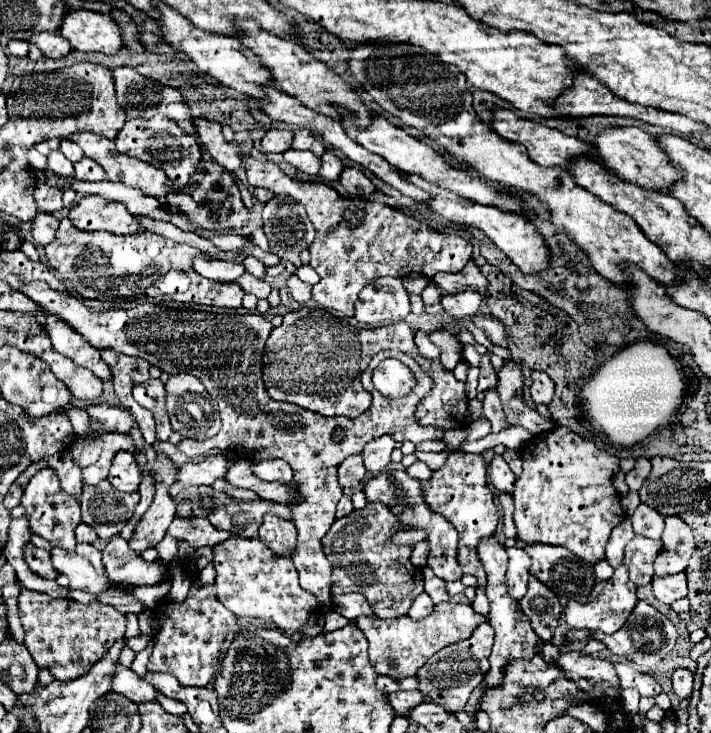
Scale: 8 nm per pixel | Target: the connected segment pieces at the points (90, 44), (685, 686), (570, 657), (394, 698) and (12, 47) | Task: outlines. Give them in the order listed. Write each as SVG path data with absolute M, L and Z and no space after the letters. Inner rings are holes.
M90 10L68 12L58 34L80 52L116 54L124 46L120 26L110 16Z
M676 668L672 672L672 686L674 686L674 692L680 696L680 698L688 698L692 694L692 680L694 680L694 674L688 670L688 668Z
M566 652L566 654L560 654L556 658L556 664L564 672L578 674L578 676L590 680L590 682L610 682L616 690L622 690L618 686L618 678L616 678L614 666L608 660L592 658L592 656L586 656L582 652Z
M400 690L400 692L390 694L390 704L394 706L396 716L408 716L410 710L412 710L414 706L422 704L422 702L426 702L426 696L424 696L422 692L418 692L418 690L414 690L414 692L404 692L404 690Z
M10 40L7 44L7 50L12 56L26 56L29 52L29 43L24 40Z

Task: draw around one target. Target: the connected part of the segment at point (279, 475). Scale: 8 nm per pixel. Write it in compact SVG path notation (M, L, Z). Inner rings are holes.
M268 460L252 464L252 470L262 480L280 480L280 482L292 482L292 468L284 460Z

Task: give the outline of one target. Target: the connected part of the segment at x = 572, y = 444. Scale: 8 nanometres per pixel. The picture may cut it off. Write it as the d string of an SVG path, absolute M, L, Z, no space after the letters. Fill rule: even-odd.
M558 426L552 432L534 436L522 450L522 474L516 480L514 490L514 522L518 528L518 538L528 544L552 544L572 550L578 558L596 564L604 560L604 548L610 540L610 532L622 522L624 510L616 488L612 486L612 476L620 470L618 458L600 450L592 440L574 434L570 428Z

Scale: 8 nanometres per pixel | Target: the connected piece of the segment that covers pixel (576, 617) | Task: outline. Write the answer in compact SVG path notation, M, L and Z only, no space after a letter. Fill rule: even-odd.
M622 564L620 568L616 568L612 580L596 582L592 594L588 596L588 602L572 602L570 600L564 608L564 618L570 628L590 628L590 630L600 630L604 634L614 634L626 624L626 618L630 616L630 612L634 610L636 604L638 604L636 586L630 582L628 570Z

